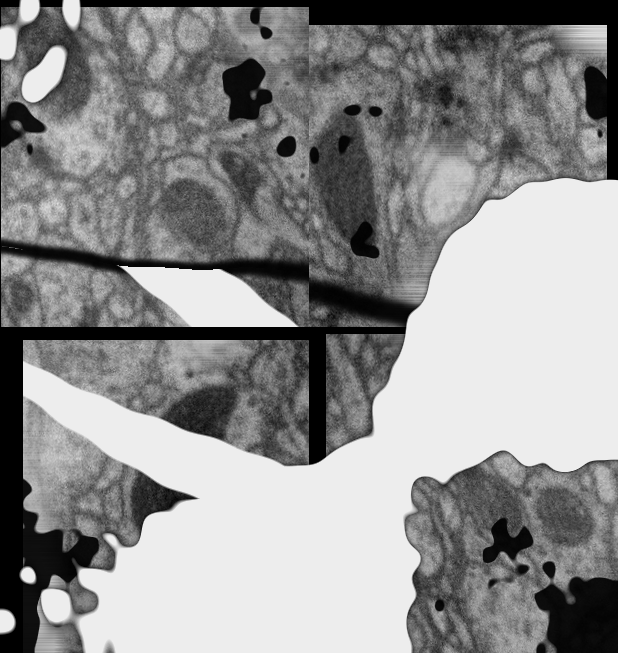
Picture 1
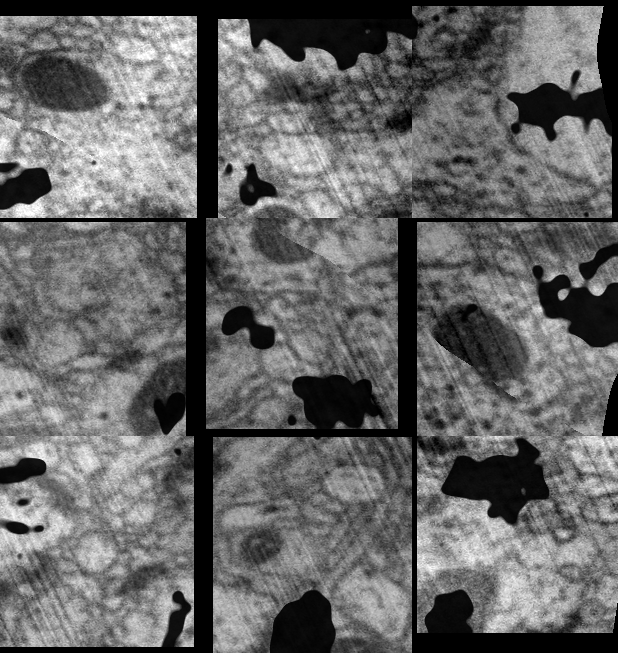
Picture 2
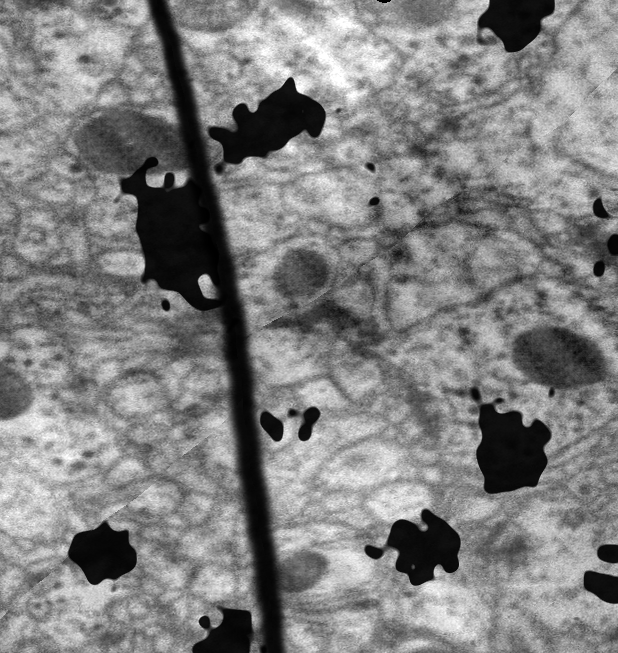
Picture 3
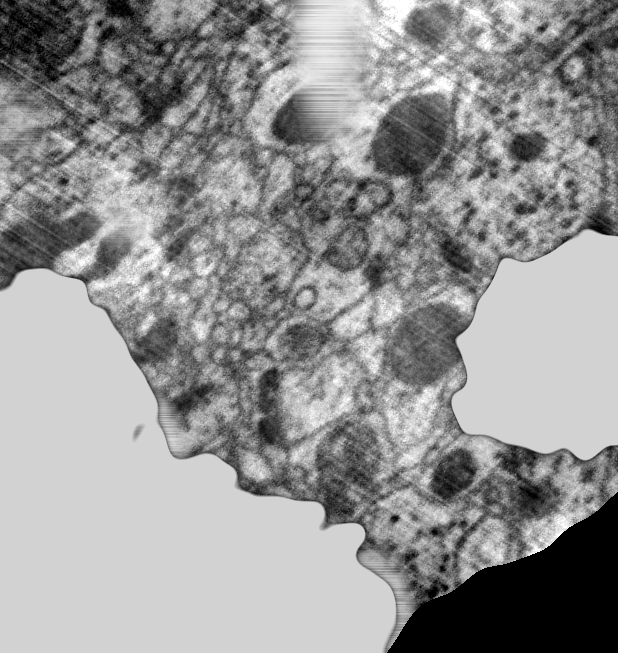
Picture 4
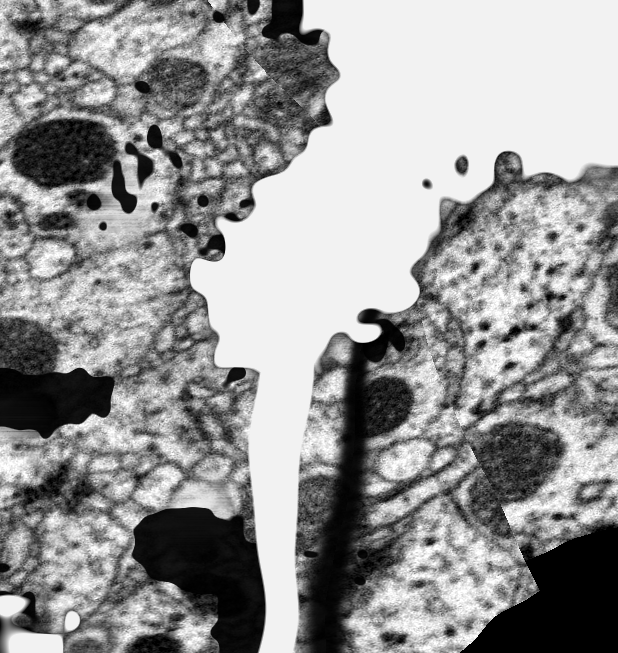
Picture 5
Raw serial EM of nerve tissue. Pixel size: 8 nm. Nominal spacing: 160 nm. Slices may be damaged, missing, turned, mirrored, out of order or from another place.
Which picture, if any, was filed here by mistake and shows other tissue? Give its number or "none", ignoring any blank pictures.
1

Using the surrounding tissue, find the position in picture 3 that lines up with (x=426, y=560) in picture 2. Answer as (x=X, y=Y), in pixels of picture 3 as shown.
(x=489, y=584)

